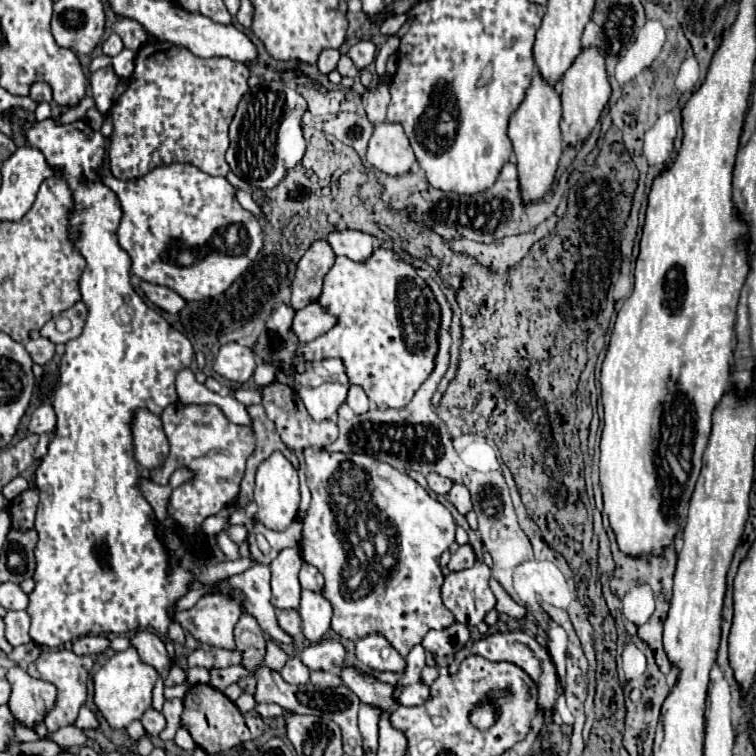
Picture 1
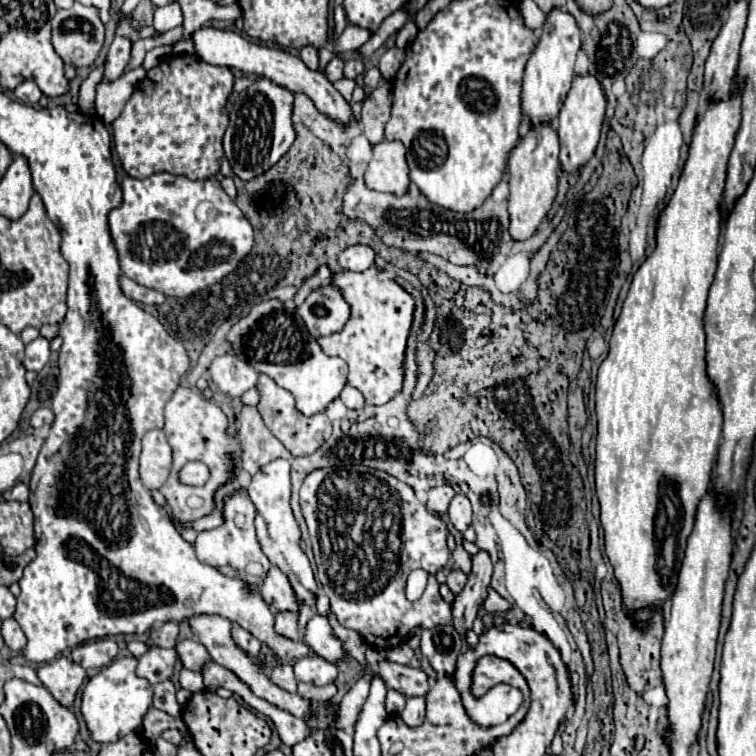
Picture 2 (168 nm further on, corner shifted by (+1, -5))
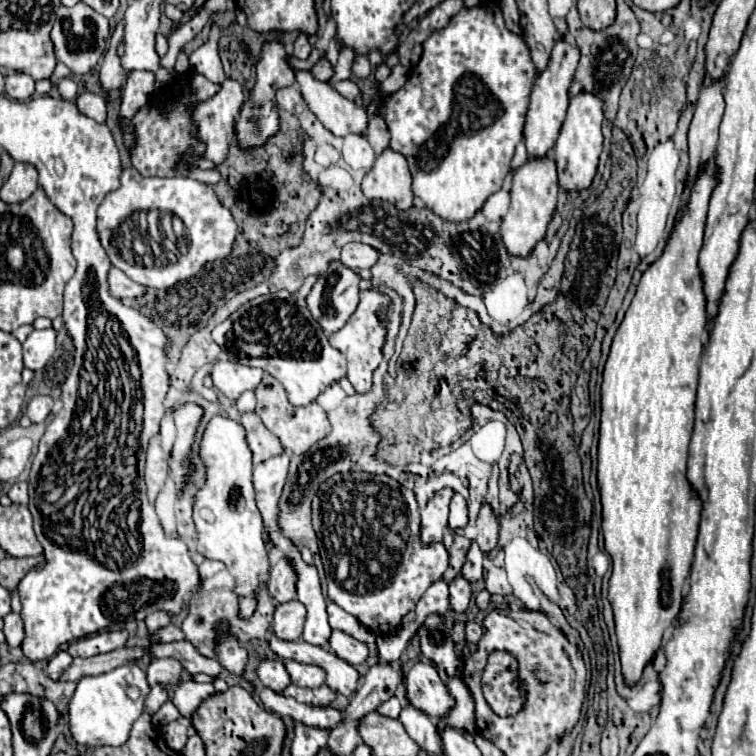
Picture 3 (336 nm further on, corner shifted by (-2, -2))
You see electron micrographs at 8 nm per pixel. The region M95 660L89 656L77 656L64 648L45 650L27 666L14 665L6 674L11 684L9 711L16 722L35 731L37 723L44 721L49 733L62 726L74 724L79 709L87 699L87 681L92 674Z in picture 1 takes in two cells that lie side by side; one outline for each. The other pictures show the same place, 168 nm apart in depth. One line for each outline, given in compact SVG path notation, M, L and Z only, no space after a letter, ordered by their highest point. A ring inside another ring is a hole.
M64 648L45 650L34 662L25 666L26 672L30 676L53 683L57 688L57 699L55 707L48 715L45 715L44 724L49 733L54 733L62 726L70 726L74 724L74 720L78 716L79 709L85 705L87 699L87 681L92 674L95 660L89 656L77 656L72 650Z
M16 664L7 672L6 680L12 688L8 706L16 724L35 731L37 723L55 707L57 688L30 676L25 666Z

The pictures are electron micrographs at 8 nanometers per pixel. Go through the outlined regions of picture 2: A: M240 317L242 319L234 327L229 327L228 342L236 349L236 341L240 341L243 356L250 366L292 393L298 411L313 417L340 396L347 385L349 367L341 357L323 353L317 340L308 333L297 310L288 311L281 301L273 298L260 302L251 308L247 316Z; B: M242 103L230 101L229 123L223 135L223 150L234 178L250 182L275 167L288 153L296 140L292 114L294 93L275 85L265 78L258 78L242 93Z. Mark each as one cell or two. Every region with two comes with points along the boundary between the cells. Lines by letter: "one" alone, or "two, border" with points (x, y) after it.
A: one
B: one

